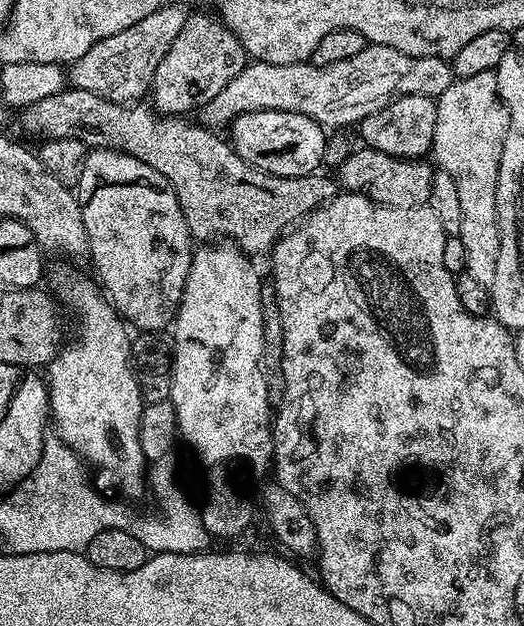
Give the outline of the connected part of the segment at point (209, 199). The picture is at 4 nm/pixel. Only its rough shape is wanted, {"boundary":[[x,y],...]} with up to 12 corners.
{"boundary":[[67,86],[20,126],[153,166],[196,241],[252,258],[337,195],[218,131]]}

